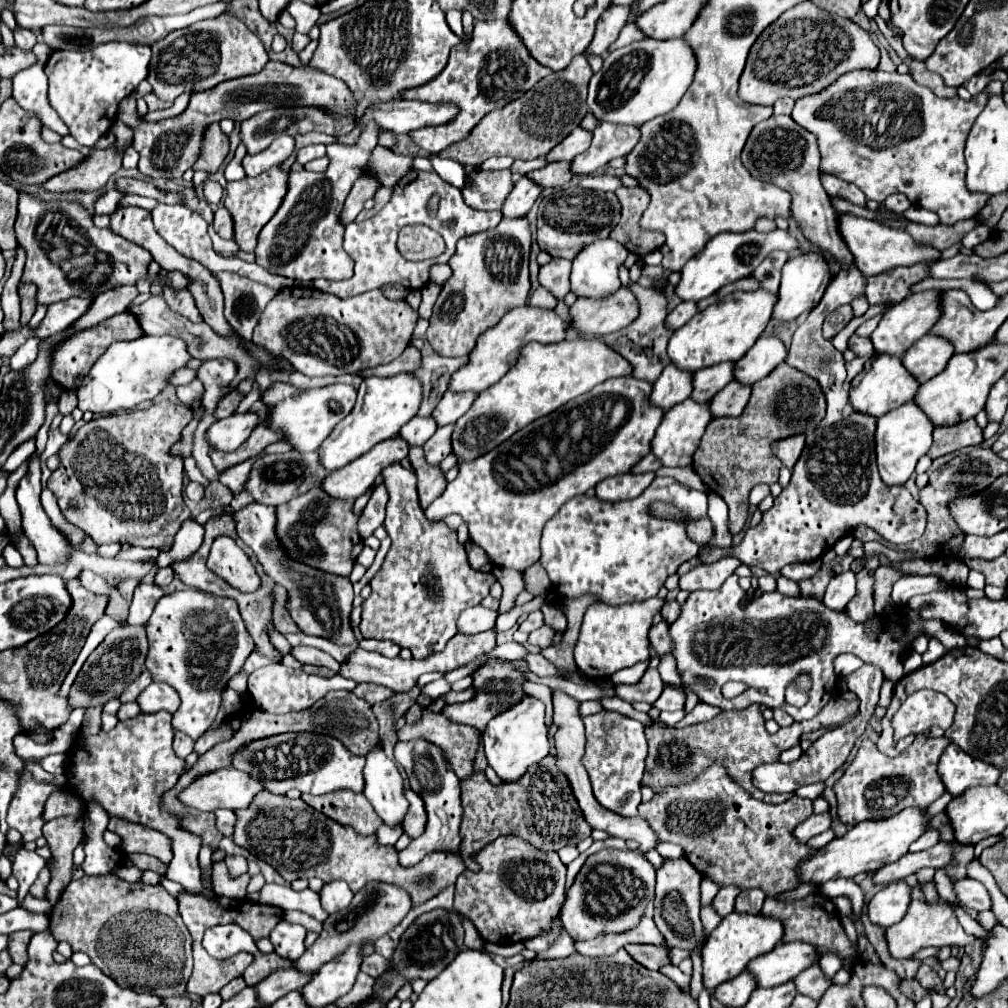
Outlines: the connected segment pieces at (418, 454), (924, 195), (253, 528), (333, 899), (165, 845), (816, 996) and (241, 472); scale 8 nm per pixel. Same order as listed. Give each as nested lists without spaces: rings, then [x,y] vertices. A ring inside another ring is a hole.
[[[410,447],[408,459],[416,471],[418,477],[418,497],[420,497],[420,507],[426,509],[442,491],[446,489],[444,473],[440,471],[438,465],[428,465],[424,461],[424,451],[422,447]]]
[[[860,69],[860,71],[850,71],[848,75],[842,75],[838,77],[830,87],[814,93],[814,95],[804,95],[796,101],[794,105],[794,111],[792,111],[792,119],[802,125],[804,129],[808,129],[810,133],[814,133],[818,137],[818,147],[820,147],[820,155],[822,155],[822,163],[820,163],[820,171],[824,175],[836,175],[838,179],[844,179],[848,183],[854,183],[868,199],[874,199],[874,201],[884,201],[890,193],[904,193],[912,205],[916,207],[924,207],[924,209],[930,209],[934,213],[938,213],[940,217],[940,223],[944,225],[954,225],[962,219],[972,219],[988,201],[986,195],[978,195],[978,193],[970,193],[966,191],[966,185],[964,185],[964,175],[966,175],[966,163],[964,163],[964,157],[962,157],[962,145],[966,143],[966,137],[976,121],[976,117],[982,113],[982,109],[986,107],[986,99],[988,99],[988,93],[994,93],[994,95],[1000,95],[1002,93],[1002,81],[992,81],[982,95],[978,97],[972,97],[972,101],[964,101],[960,97],[952,97],[952,99],[942,99],[942,97],[936,97],[928,87],[922,87],[918,85],[910,75],[900,75],[896,71],[888,73],[888,71],[880,71],[880,69]]]
[[[250,503],[244,509],[234,511],[232,517],[236,521],[238,537],[254,551],[266,575],[270,575],[278,585],[288,589],[288,595],[290,595],[288,609],[292,619],[298,623],[298,627],[306,635],[324,637],[338,645],[358,643],[350,627],[350,611],[352,611],[352,597],[354,597],[350,579],[340,575],[330,575],[330,573],[306,567],[304,563],[294,563],[292,559],[286,559],[286,555],[278,547],[278,541],[274,541],[274,507],[262,505],[262,503]]]
[[[334,881],[334,883],[326,883],[320,891],[320,897],[322,897],[322,907],[328,911],[328,913],[336,913],[344,907],[350,905],[354,893],[350,891],[350,887],[342,881]]]
[[[110,817],[108,829],[118,833],[122,837],[122,849],[128,853],[150,853],[162,859],[164,863],[170,863],[172,859],[172,843],[170,837],[154,831],[150,827],[132,823],[128,819]]]
[[[818,965],[808,967],[806,971],[802,971],[802,975],[798,975],[798,977],[794,979],[794,983],[796,983],[798,993],[808,995],[808,997],[812,997],[814,1001],[820,1001],[820,997],[824,995],[824,991],[832,985],[828,979],[824,979],[822,969],[820,969]]]
[[[252,459],[252,461],[246,461],[246,463],[240,463],[240,465],[236,465],[236,467],[230,469],[230,471],[222,471],[222,473],[220,473],[220,483],[228,485],[230,491],[232,491],[234,495],[238,495],[242,483],[246,481],[246,475],[248,475],[252,463],[254,463],[254,459]]]

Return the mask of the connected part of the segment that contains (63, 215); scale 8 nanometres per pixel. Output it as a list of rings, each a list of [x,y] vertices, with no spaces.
[[[20,193],[16,239],[26,249],[26,265],[22,281],[38,287],[38,303],[50,305],[56,301],[82,295],[86,291],[110,291],[122,285],[136,285],[140,279],[154,283],[150,275],[150,251],[114,235],[110,229],[94,227],[88,213],[68,201],[40,201]]]

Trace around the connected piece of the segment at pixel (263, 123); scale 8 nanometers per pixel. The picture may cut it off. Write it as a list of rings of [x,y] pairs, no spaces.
[[[294,107],[294,109],[274,109],[274,111],[262,111],[246,121],[242,121],[240,125],[240,141],[246,145],[246,151],[250,155],[264,151],[276,137],[284,135],[306,135],[312,131],[318,133],[326,133],[326,135],[334,135],[340,137],[344,133],[350,133],[354,129],[354,119],[330,119],[330,115],[322,115],[322,111],[314,109],[314,107]]]

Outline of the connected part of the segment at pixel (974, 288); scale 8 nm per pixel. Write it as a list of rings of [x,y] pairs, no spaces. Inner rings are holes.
[[[925,278],[921,282],[913,285],[910,289],[910,294],[932,290],[948,290],[948,289],[962,289],[968,293],[970,301],[976,305],[979,310],[989,310],[993,308],[1000,297],[992,293],[992,289],[988,289],[988,285],[982,285],[982,283],[974,283],[968,279],[936,279],[936,278]],[[984,287],[984,289],[982,289]]]

